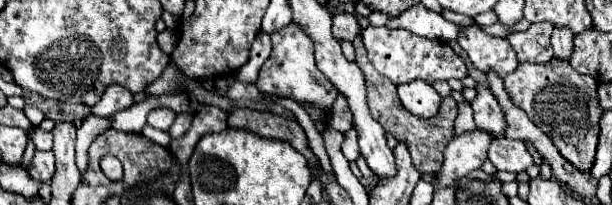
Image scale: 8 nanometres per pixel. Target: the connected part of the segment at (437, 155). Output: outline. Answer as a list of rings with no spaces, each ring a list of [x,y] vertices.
[[[357,35],[353,39],[353,47],[355,47],[355,53],[357,53],[357,65],[361,67],[361,71],[365,73],[365,81],[367,81],[367,101],[369,101],[369,109],[373,113],[373,119],[377,119],[383,129],[393,135],[399,143],[405,143],[409,147],[409,153],[411,153],[411,159],[413,159],[413,165],[419,173],[435,173],[439,167],[441,167],[441,161],[443,161],[443,149],[445,149],[445,143],[449,143],[453,139],[453,121],[457,117],[457,101],[453,97],[447,97],[441,101],[439,105],[439,113],[435,117],[429,117],[429,119],[421,119],[421,117],[413,117],[403,105],[401,101],[397,101],[397,89],[395,85],[381,73],[377,73],[373,69],[373,65],[369,63],[367,59],[367,51],[363,47],[363,41],[361,41],[361,35]]]

